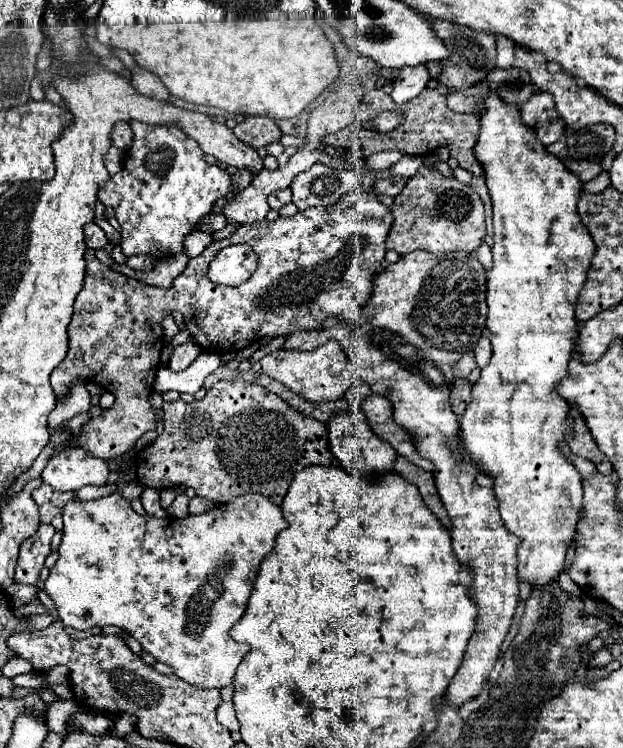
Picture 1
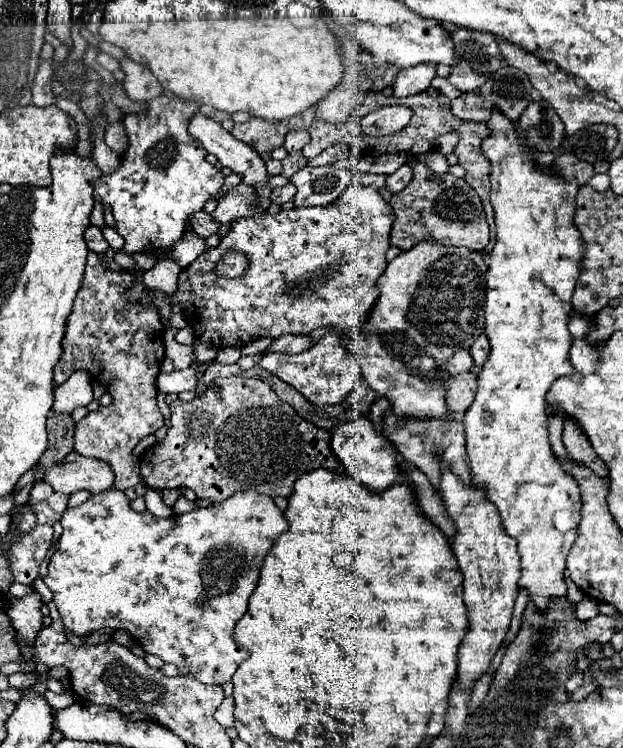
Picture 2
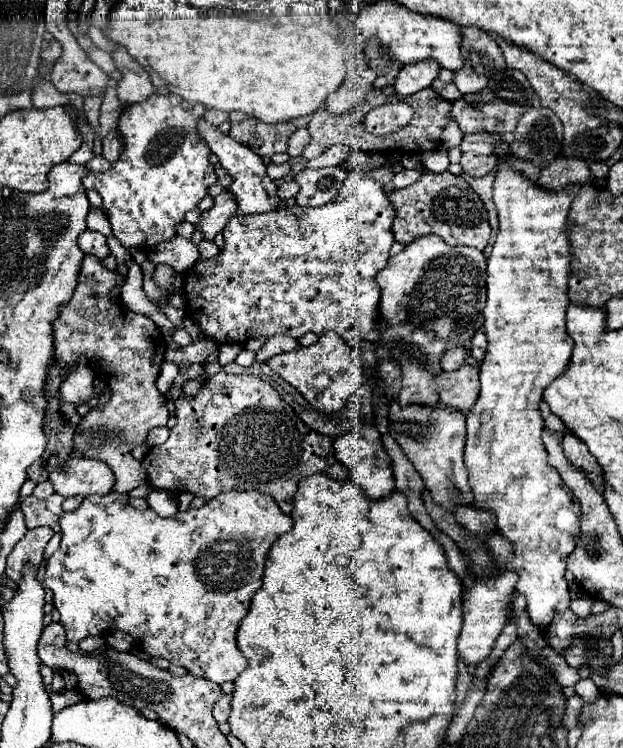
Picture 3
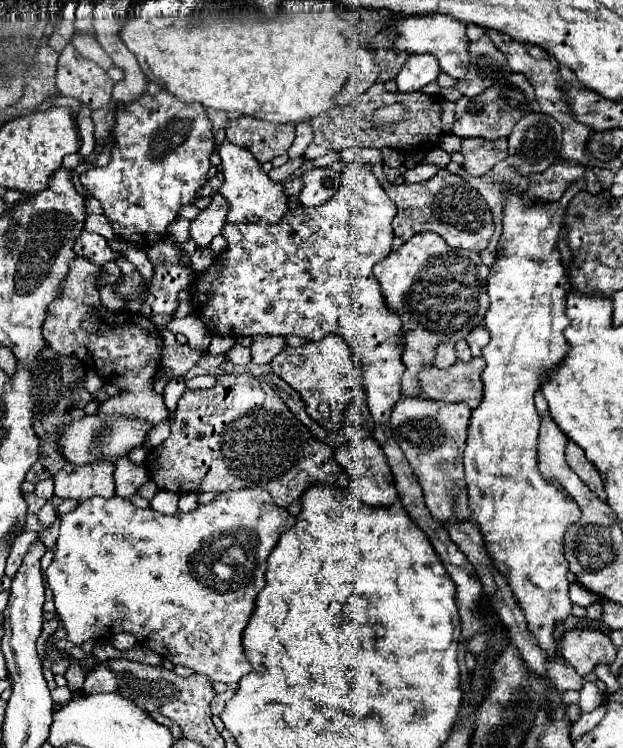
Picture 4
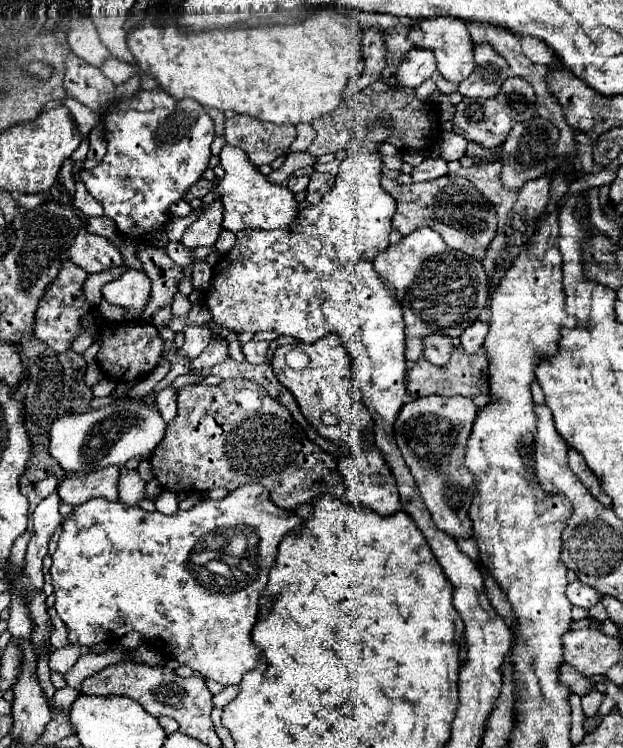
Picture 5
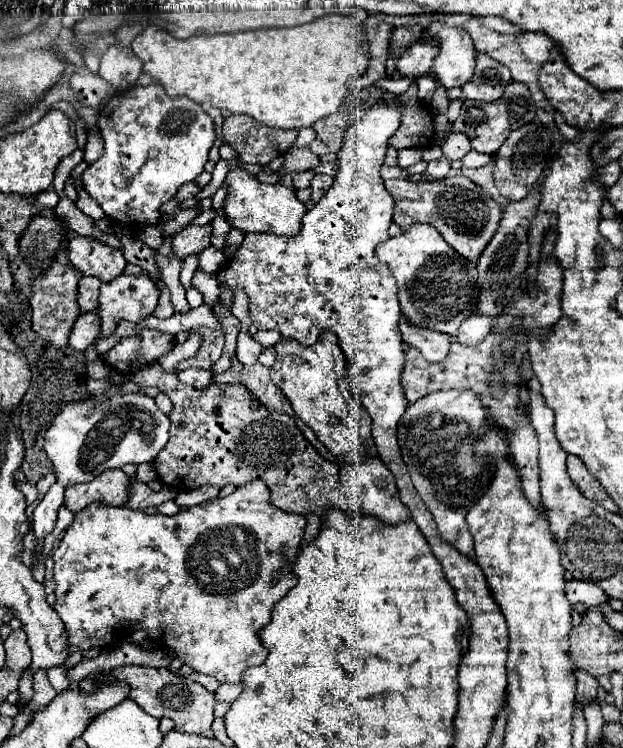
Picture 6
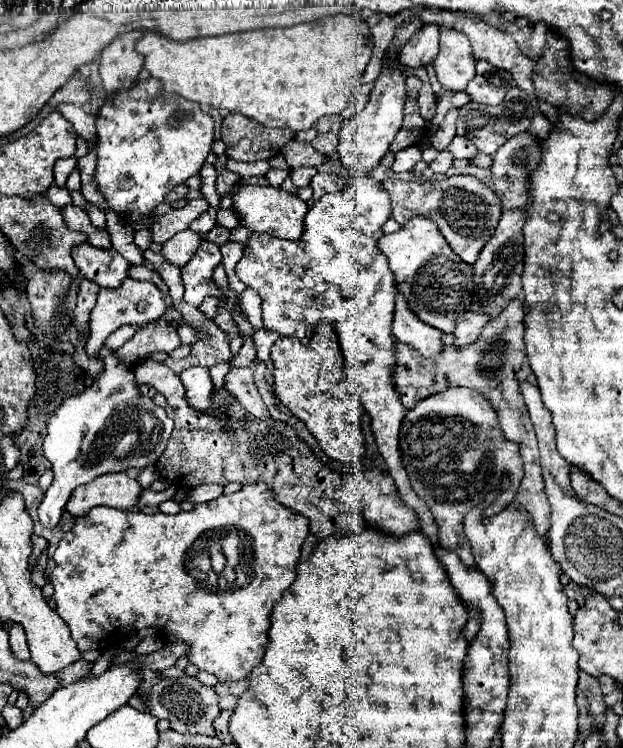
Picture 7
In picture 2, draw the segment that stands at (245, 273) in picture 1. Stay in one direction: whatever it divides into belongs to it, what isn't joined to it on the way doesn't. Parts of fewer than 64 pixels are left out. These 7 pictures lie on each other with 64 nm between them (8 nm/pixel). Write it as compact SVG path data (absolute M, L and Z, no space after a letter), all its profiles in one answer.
M226 252L216 272L226 278L236 278L236 276L242 276L246 268L248 268L248 260L240 252Z

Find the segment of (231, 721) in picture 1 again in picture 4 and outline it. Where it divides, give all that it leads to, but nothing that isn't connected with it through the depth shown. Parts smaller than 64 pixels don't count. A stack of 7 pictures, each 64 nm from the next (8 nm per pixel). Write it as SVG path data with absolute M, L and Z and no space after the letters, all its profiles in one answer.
M232 688L226 690L226 692L222 692L222 694L216 694L214 700L212 700L212 714L222 714L224 704L226 704L232 696L234 696L234 690L232 690Z

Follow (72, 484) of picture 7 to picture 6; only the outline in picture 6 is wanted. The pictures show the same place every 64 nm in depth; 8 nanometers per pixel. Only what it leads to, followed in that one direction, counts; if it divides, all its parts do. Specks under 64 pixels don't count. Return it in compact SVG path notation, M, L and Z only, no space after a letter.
M110 372L108 376L110 388L102 394L88 394L84 400L64 404L64 408L54 416L44 442L44 452L54 464L56 484L46 492L42 502L34 508L32 528L38 538L38 552L34 562L40 556L44 538L52 532L58 508L64 504L64 490L72 484L80 484L96 478L100 472L110 468L122 468L124 464L144 464L154 462L160 450L168 442L168 416L154 404L154 398L134 392L124 392L122 384L128 376L120 376L118 372Z

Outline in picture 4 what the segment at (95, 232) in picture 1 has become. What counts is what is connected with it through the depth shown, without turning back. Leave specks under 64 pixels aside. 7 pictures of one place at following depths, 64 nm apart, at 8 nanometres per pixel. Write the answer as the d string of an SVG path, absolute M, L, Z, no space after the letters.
M82 230L82 234L76 238L72 250L76 252L78 258L90 258L96 266L104 266L106 262L116 262L118 258L118 254L110 248L106 238L86 230Z

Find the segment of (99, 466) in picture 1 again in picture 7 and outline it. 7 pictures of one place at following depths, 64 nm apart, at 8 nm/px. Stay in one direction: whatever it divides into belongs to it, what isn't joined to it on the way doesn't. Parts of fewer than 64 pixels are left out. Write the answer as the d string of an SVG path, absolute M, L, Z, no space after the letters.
M104 474L92 480L90 484L82 484L72 492L66 510L72 516L86 516L94 506L112 506L122 510L134 510L138 498L142 494L142 486L122 474Z

